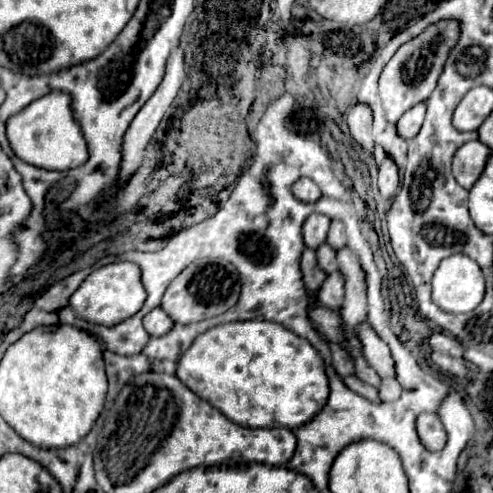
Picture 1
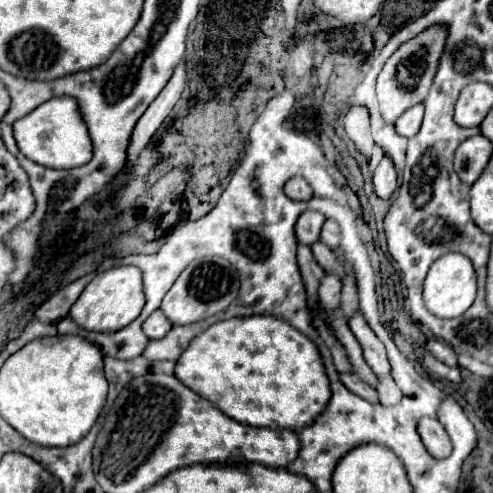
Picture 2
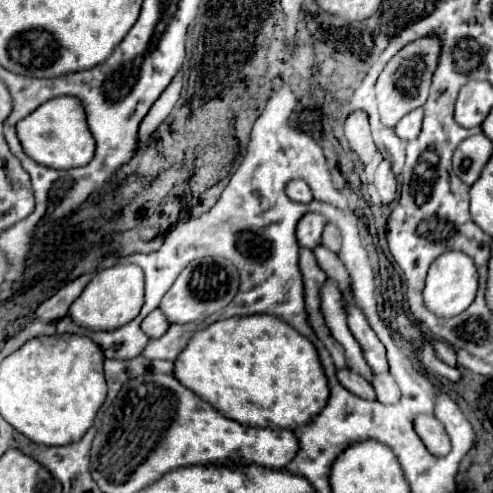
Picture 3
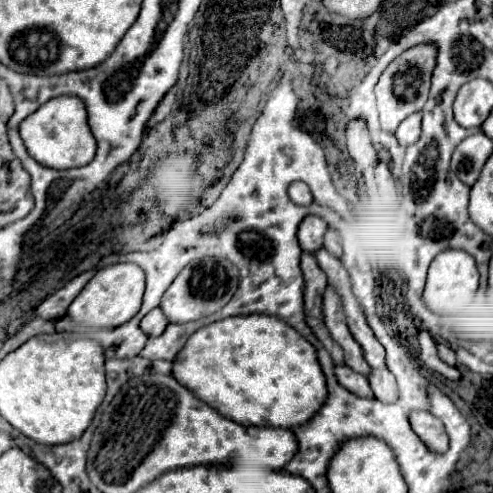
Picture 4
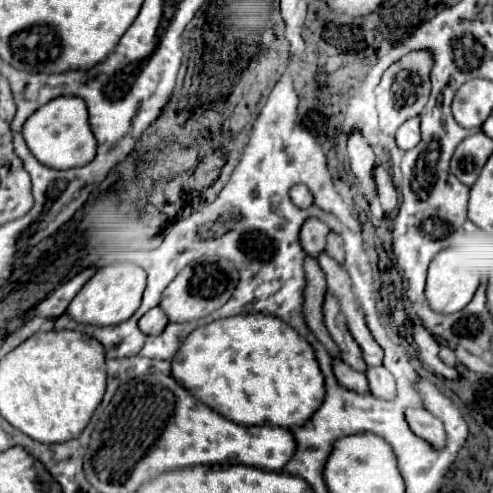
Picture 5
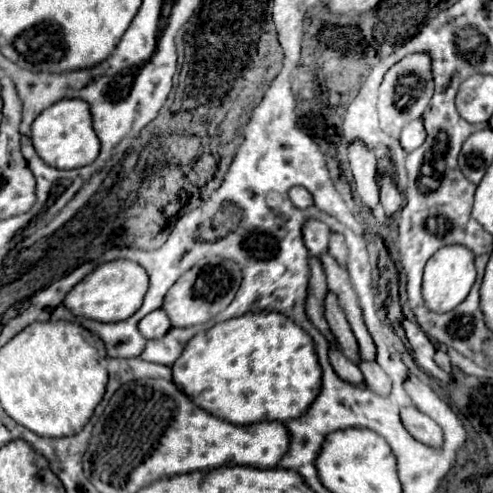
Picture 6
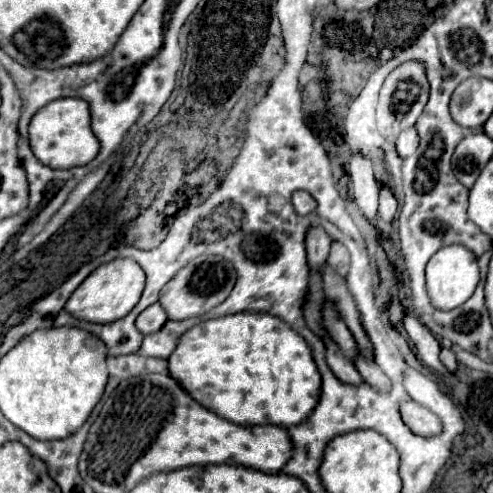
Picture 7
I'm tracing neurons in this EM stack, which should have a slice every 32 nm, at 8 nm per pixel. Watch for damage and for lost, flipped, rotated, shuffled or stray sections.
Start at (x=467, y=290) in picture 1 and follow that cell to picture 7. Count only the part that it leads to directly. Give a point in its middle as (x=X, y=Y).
(x=453, y=275)

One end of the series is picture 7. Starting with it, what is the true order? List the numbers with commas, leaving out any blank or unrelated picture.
7, 6, 5, 4, 3, 2, 1

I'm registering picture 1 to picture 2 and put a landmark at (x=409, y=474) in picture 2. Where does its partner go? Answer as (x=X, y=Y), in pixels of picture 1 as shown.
(x=402, y=465)

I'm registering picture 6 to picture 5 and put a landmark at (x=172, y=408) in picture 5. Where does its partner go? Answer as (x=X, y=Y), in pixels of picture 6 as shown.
(x=173, y=414)

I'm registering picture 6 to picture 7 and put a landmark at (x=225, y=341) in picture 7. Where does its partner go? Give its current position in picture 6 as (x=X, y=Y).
(x=229, y=344)

